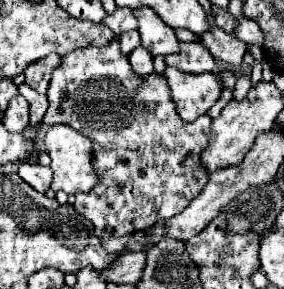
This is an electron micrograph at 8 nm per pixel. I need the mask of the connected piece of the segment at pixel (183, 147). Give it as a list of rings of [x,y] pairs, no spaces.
[[[117,41],[107,47],[85,47],[75,49],[61,57],[61,65],[55,67],[49,83],[49,109],[43,117],[45,125],[65,123],[93,139],[95,171],[101,183],[88,193],[75,195],[75,209],[93,223],[99,239],[123,237],[135,229],[149,229],[161,219],[171,219],[181,213],[209,181],[209,171],[201,163],[201,153],[209,145],[211,117],[201,115],[197,121],[187,123],[179,117],[171,99],[171,89],[163,75],[151,73],[149,77],[133,75],[133,69],[117,47]]]

